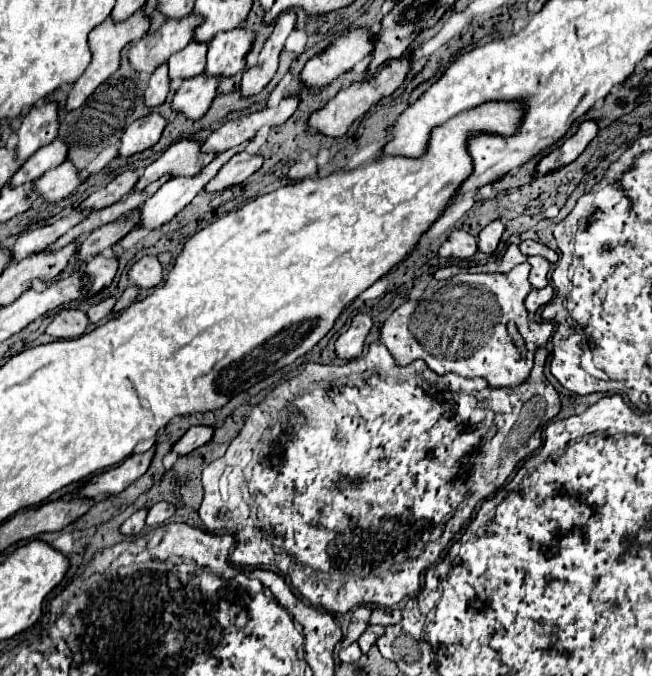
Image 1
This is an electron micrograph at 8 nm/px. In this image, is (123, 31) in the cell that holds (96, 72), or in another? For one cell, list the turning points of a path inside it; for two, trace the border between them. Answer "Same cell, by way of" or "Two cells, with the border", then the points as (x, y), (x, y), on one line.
Same cell, by way of (106, 51)

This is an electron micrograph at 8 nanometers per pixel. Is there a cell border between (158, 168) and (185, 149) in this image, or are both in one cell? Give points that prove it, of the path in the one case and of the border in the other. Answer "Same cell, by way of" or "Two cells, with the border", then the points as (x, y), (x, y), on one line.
Same cell, by way of (175, 164)

